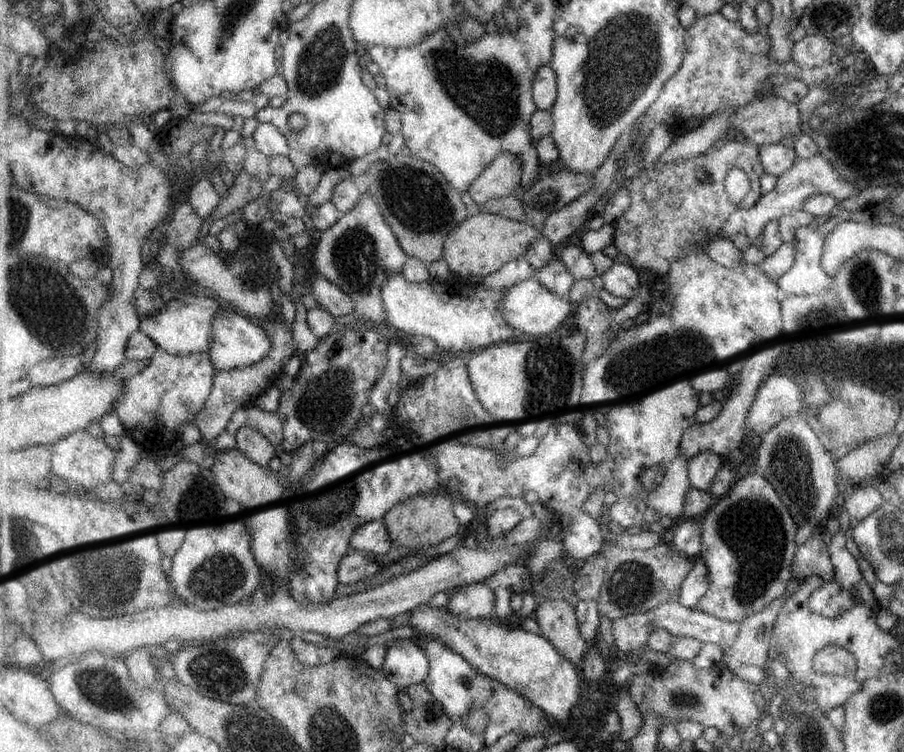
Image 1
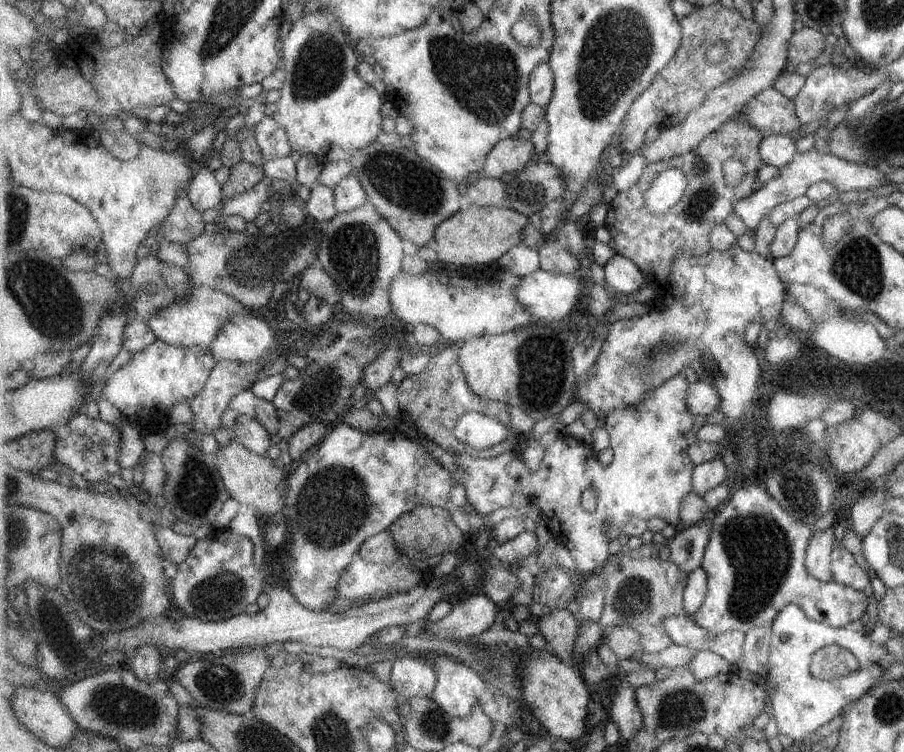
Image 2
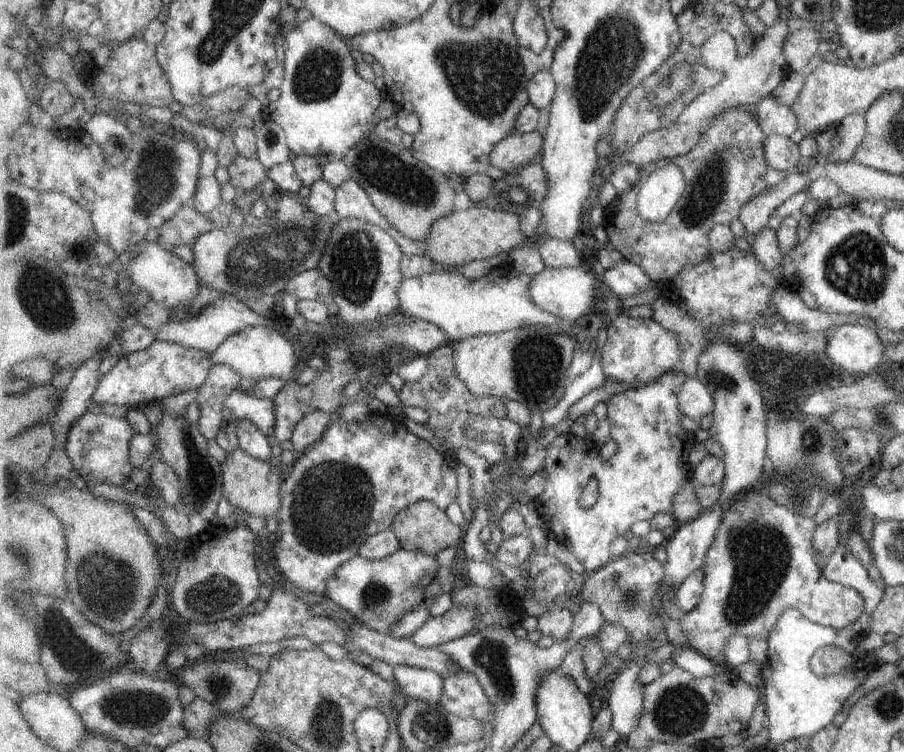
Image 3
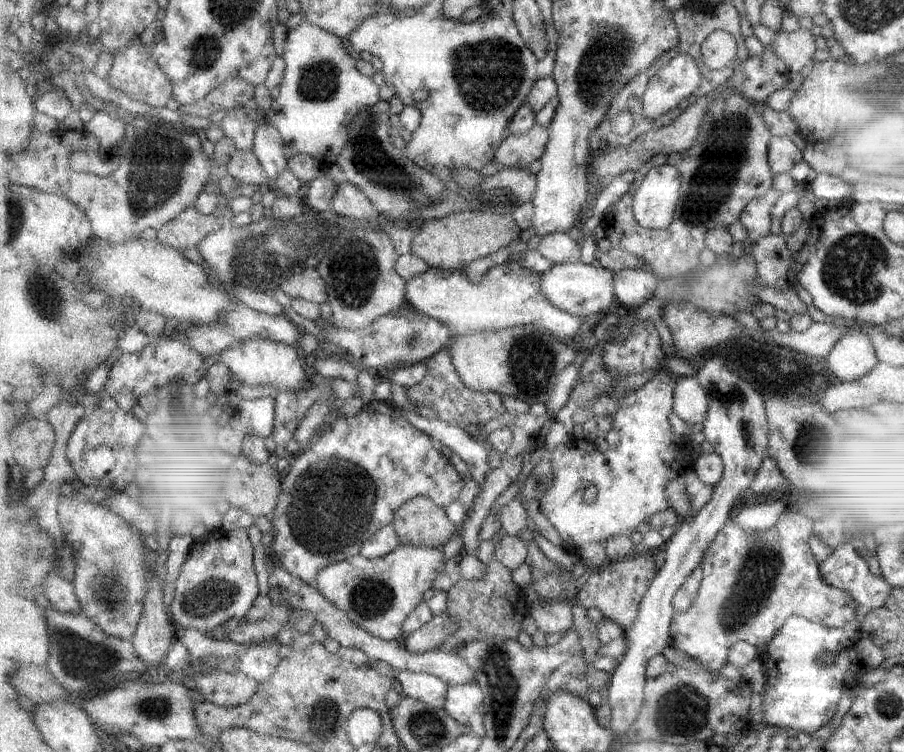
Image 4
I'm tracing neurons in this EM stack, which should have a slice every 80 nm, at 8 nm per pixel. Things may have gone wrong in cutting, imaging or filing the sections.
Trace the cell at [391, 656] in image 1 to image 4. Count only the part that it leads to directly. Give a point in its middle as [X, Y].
[428, 688]

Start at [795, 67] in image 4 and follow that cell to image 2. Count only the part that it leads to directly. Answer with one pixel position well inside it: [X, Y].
[807, 44]

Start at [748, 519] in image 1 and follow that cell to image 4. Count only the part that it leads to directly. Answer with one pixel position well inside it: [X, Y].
[754, 581]

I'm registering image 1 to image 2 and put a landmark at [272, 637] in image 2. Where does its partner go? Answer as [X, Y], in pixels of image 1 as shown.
[269, 625]

